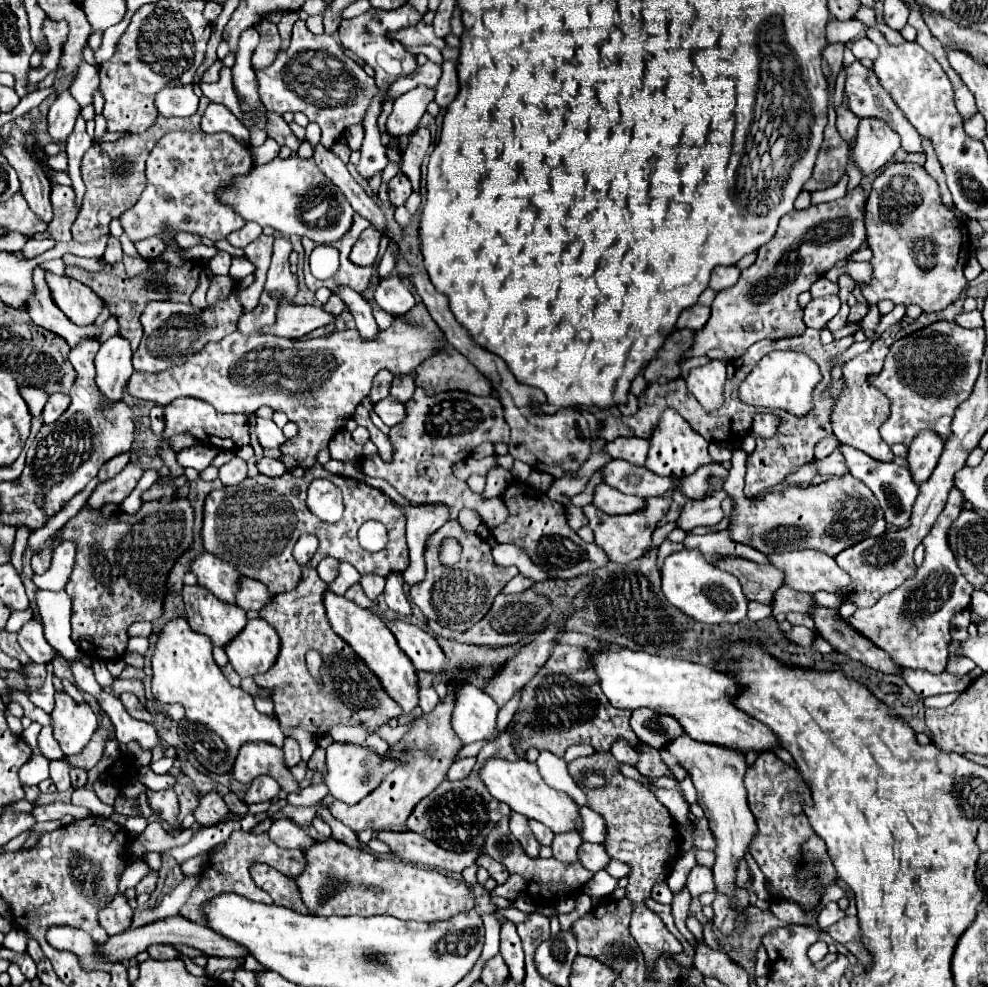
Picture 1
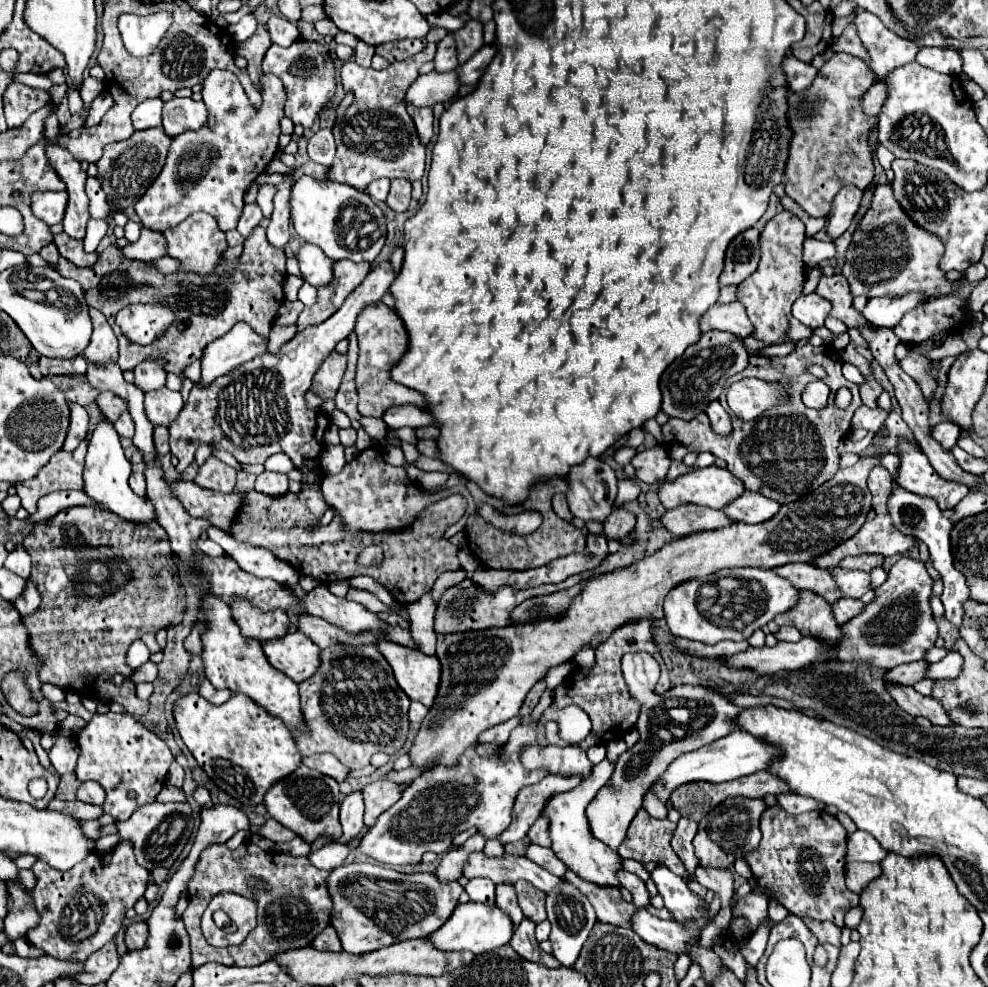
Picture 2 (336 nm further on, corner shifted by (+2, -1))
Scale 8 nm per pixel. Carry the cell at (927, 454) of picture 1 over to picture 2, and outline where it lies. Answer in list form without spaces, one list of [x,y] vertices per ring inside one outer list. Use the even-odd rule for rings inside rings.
[[[944,421],[932,429],[932,435],[944,449],[952,449],[960,437],[960,427],[952,421]]]

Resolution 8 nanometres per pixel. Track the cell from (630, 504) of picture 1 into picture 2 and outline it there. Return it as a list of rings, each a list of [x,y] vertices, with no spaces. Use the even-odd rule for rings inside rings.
[[[680,507],[678,511],[666,511],[666,515],[662,517],[662,523],[672,535],[686,537],[698,531],[720,529],[734,521],[722,511],[714,511],[710,507],[708,509],[706,507]]]

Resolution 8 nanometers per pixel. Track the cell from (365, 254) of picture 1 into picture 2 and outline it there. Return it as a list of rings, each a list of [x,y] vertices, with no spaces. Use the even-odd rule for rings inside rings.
[[[336,261],[334,263],[334,279],[328,285],[318,287],[318,299],[312,307],[306,307],[298,317],[298,331],[306,325],[316,325],[334,315],[344,299],[362,283],[368,275],[368,263],[350,263],[350,261]]]

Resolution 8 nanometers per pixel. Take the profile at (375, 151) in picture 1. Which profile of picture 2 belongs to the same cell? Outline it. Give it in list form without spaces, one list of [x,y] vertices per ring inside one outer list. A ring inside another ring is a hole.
[[[378,179],[378,181],[370,183],[368,195],[370,195],[372,199],[376,199],[376,201],[386,201],[388,189],[390,189],[390,181],[388,181],[388,179]]]

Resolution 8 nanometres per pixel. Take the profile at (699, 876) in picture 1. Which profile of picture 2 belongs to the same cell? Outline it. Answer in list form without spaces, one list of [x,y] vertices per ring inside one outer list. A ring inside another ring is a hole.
[[[728,797],[724,803],[714,807],[700,823],[698,833],[694,837],[694,853],[702,867],[714,869],[728,869],[734,865],[738,857],[744,857],[748,851],[758,847],[760,843],[760,817],[766,809],[764,799],[750,799],[750,797]]]

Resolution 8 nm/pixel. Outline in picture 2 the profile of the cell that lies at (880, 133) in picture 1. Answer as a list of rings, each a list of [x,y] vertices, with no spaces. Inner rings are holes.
[[[844,187],[836,195],[832,203],[832,211],[828,215],[828,225],[826,225],[826,233],[832,239],[838,239],[850,227],[860,201],[862,201],[862,191],[858,191],[856,187]]]

